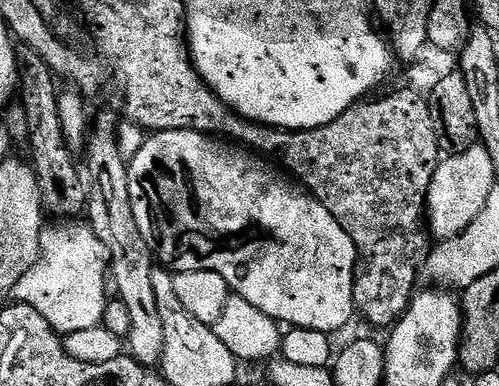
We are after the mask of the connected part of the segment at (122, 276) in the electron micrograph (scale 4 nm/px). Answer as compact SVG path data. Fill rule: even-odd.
M109 121L96 122L98 129L97 138L92 138L89 145L89 169L93 172L93 185L97 190L88 198L87 217L88 222L99 239L103 239L103 247L109 252L109 272L111 274L111 285L117 288L116 296L123 303L127 303L127 312L131 314L131 331L127 338L127 353L140 363L150 367L161 364L163 355L163 318L159 315L159 302L155 300L155 283L153 282L153 270L155 258L151 246L143 239L139 224L139 215L131 207L131 191L129 190L129 161L121 151L121 142L118 134L113 131L113 125Z

